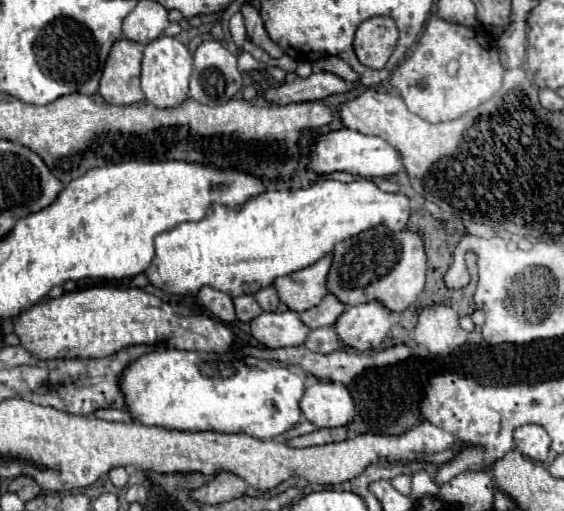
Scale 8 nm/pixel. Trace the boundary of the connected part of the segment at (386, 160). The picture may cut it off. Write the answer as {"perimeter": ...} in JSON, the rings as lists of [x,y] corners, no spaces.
{"perimeter":[[[338,129],[330,131],[324,135],[316,135],[310,143],[310,163],[308,167],[316,173],[328,173],[328,171],[348,171],[354,177],[364,177],[364,179],[376,179],[376,177],[392,177],[398,171],[402,171],[400,155],[390,147],[384,139],[364,135],[360,131],[352,129]]]}

